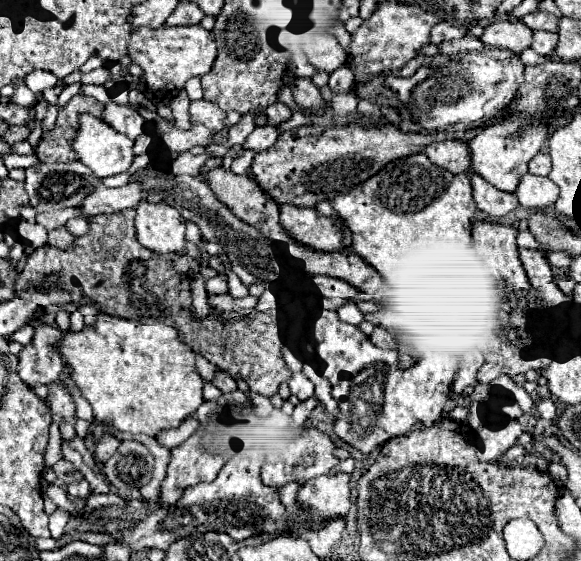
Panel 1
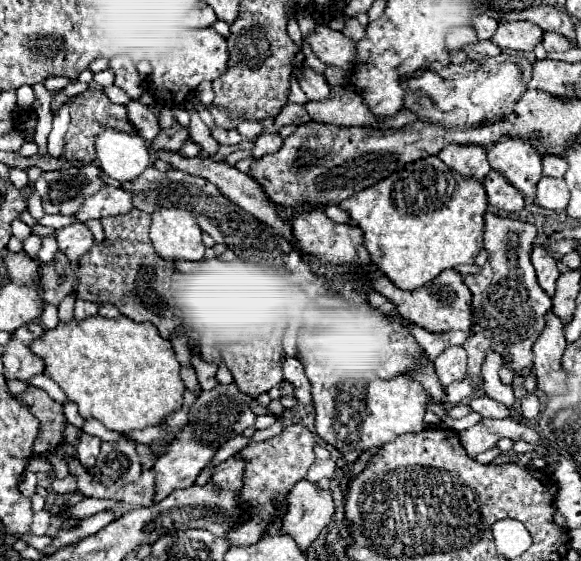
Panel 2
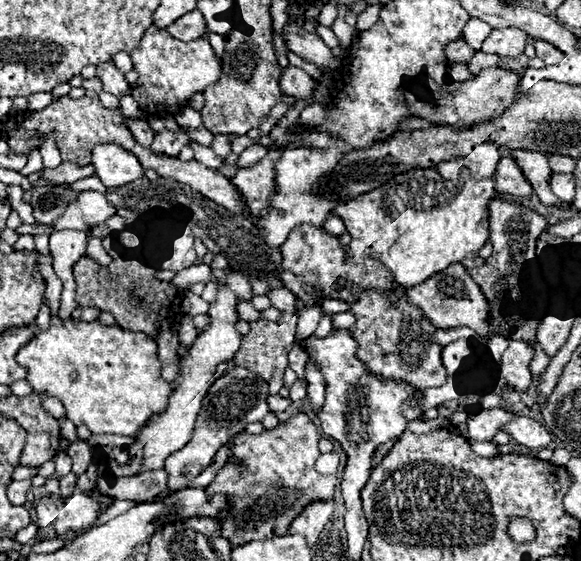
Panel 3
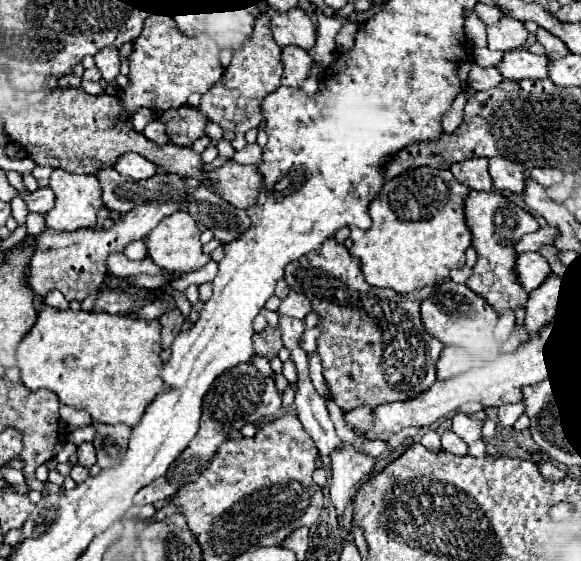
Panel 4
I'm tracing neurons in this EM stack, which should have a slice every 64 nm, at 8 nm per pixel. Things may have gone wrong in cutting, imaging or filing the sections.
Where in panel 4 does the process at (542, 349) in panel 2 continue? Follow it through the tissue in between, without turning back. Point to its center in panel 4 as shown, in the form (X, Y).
(542, 306)

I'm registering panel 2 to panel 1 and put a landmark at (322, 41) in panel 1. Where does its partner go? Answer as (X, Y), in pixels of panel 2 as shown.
(335, 41)

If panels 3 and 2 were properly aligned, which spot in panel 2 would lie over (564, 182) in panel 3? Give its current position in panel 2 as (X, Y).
(556, 189)

